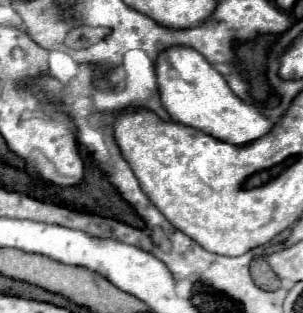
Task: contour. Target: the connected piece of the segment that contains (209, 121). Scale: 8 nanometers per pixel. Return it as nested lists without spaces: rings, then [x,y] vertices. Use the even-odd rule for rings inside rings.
[[[178,46],[164,50],[156,62],[156,78],[158,78],[160,100],[168,110],[170,118],[184,126],[202,130],[204,134],[216,140],[234,146],[246,146],[274,128],[272,120],[268,120],[256,106],[240,100],[230,90],[224,76],[216,72],[214,66],[206,62],[206,58],[202,58],[202,54],[198,54],[192,48]]]

